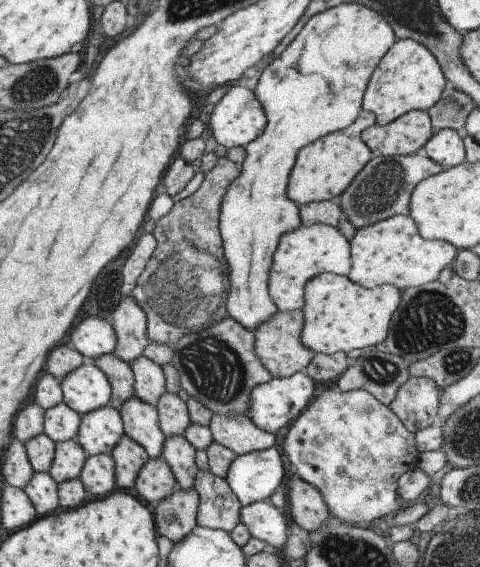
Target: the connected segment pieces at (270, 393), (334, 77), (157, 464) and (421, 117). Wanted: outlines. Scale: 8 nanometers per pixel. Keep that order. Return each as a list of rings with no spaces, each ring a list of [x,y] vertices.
[[[303,372],[288,377],[271,378],[251,389],[248,394],[246,414],[253,426],[264,433],[273,435],[287,422],[295,420],[299,413],[305,410],[307,403],[313,396],[313,381]]]
[[[346,2],[314,14],[279,56],[258,74],[251,91],[264,112],[265,126],[251,142],[243,145],[244,157],[237,176],[229,183],[220,200],[218,231],[220,250],[228,268],[226,314],[243,328],[254,332],[277,310],[269,298],[268,266],[279,237],[301,224],[298,206],[286,195],[288,176],[299,149],[333,131],[349,126],[360,114],[367,81],[379,60],[393,44],[395,36],[379,12],[362,4]]]
[[[151,457],[139,467],[132,487],[139,498],[147,502],[160,502],[177,488],[175,482],[167,463],[161,457]]]
[[[410,110],[386,125],[373,124],[361,131],[361,142],[375,157],[413,155],[432,135],[427,111]]]

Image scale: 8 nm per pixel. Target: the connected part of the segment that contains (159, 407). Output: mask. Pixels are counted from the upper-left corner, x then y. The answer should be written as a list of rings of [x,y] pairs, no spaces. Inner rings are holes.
[[[163,391],[154,406],[164,436],[181,435],[190,422],[186,404],[175,393]]]

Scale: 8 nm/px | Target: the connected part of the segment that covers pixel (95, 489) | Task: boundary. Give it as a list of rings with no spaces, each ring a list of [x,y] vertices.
[[[107,453],[86,455],[79,480],[89,499],[101,498],[115,488],[114,462]]]

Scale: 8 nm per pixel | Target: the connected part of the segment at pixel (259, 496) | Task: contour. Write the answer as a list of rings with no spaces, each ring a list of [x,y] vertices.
[[[274,447],[237,455],[229,463],[224,479],[241,507],[267,500],[283,482],[281,456]]]

